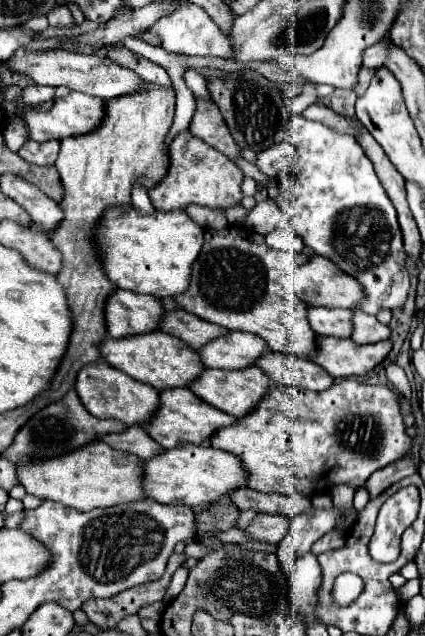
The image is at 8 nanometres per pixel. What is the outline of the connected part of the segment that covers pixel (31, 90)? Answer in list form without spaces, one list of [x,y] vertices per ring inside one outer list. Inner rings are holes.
[[[33,84],[33,86],[21,88],[21,100],[23,100],[25,106],[39,106],[39,104],[43,104],[47,100],[53,100],[53,94],[55,94],[53,86]]]

